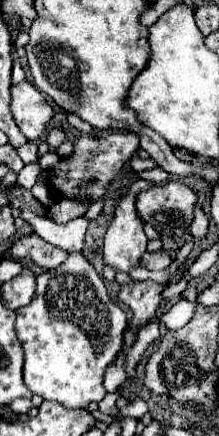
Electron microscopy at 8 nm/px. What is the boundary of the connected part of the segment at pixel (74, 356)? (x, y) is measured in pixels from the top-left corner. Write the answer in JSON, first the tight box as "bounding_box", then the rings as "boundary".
{"bounding_box":[16,210,128,408],"boundary":[[[22,210],[20,218],[28,222],[32,232],[36,232],[42,240],[68,252],[68,258],[66,262],[62,262],[62,266],[54,268],[52,272],[46,270],[36,278],[38,288],[32,302],[16,310],[16,336],[24,350],[24,384],[32,390],[32,394],[42,396],[44,400],[58,402],[66,408],[88,408],[90,402],[100,402],[106,394],[102,386],[104,370],[122,350],[122,334],[128,324],[126,314],[110,300],[102,278],[94,270],[94,266],[82,256],[84,234],[88,228],[88,220],[84,216],[70,220],[68,224],[56,224],[54,220],[44,218],[36,212]]]}

